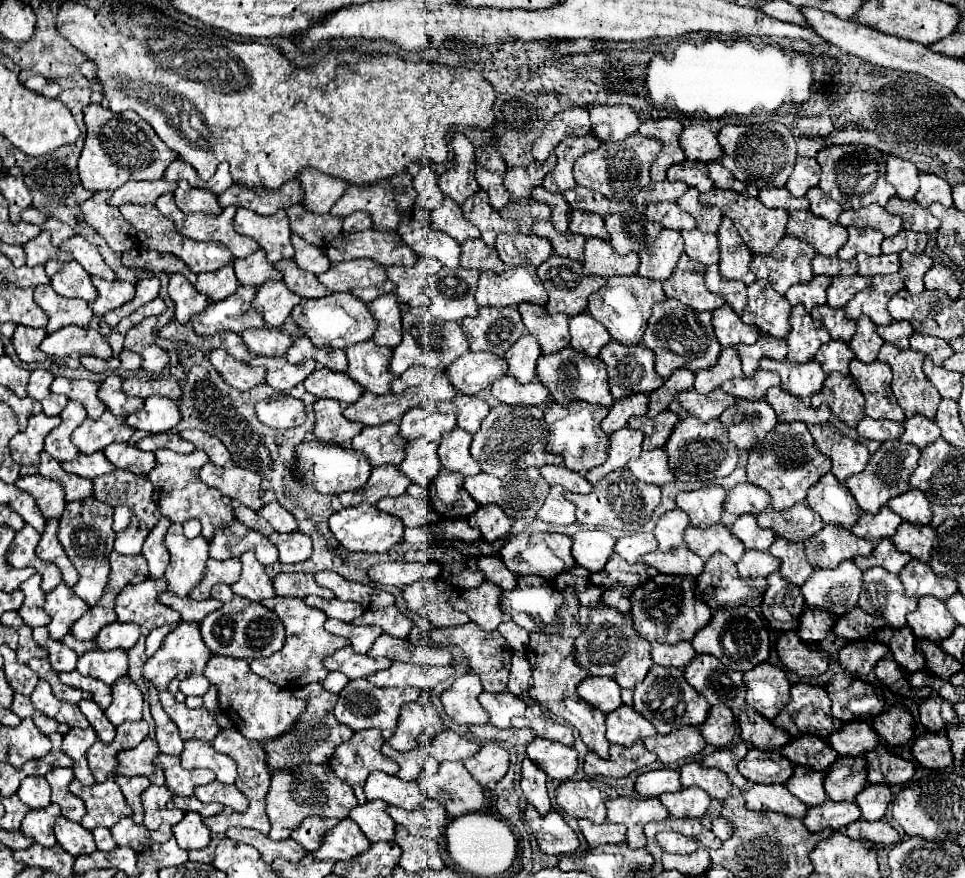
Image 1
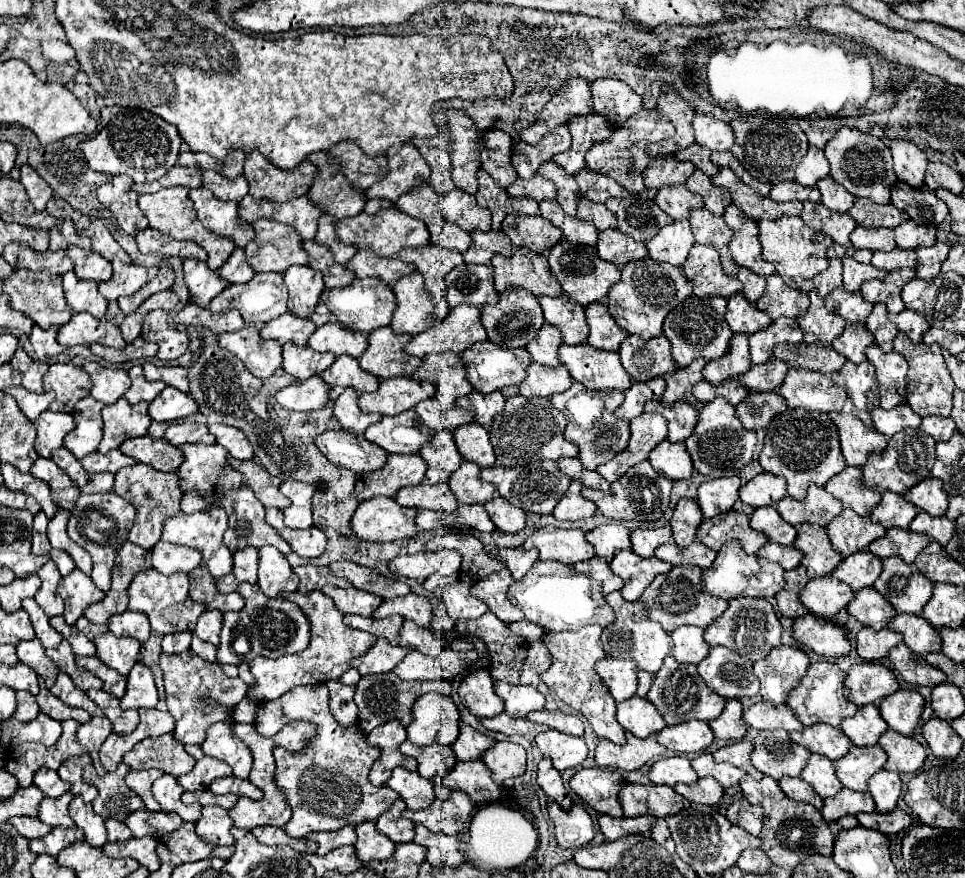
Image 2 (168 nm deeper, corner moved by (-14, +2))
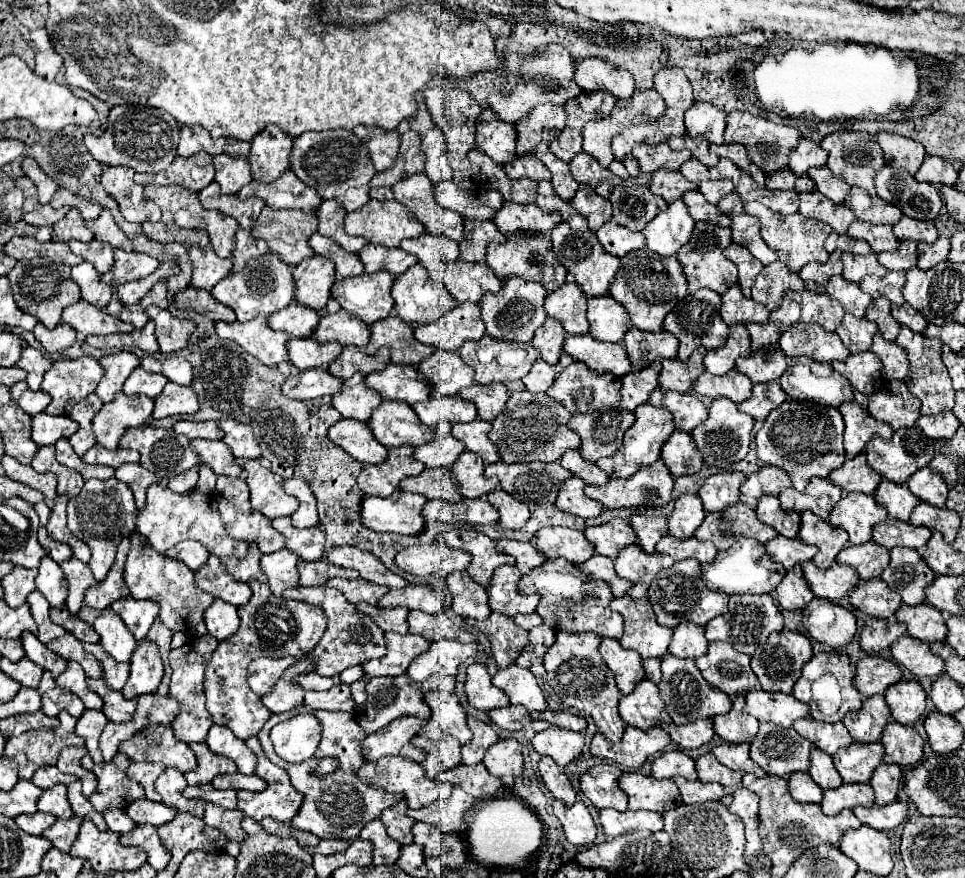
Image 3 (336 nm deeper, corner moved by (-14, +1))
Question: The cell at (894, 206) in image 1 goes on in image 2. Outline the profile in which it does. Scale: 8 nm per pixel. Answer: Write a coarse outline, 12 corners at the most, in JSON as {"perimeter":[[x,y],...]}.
{"perimeter":[[899,181],[891,203],[919,225],[939,225],[947,205],[929,189]]}

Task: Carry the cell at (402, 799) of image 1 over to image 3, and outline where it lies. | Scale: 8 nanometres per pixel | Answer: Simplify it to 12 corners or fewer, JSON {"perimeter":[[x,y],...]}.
{"perimeter":[[409,758],[367,762],[365,784],[405,794],[409,808],[439,798],[437,782]]}

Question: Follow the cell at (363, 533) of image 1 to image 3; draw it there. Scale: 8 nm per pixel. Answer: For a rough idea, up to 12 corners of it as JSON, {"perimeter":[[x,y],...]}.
{"perimeter":[[423,494],[365,496],[361,520],[375,532],[419,534]]}

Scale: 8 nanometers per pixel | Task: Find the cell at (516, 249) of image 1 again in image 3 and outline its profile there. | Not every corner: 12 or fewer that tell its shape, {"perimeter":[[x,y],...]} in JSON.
{"perimeter":[[503,202],[493,218],[501,234],[547,232],[559,212]]}

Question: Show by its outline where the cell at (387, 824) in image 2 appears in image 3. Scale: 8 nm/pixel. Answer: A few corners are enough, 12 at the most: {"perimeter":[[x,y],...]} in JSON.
{"perimeter":[[401,800],[381,814],[387,834],[411,844],[413,818]]}

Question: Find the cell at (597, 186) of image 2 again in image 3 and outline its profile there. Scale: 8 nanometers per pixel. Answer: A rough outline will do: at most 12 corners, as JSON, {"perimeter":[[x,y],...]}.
{"perimeter":[[581,152],[571,160],[577,182],[623,184],[591,154]]}

